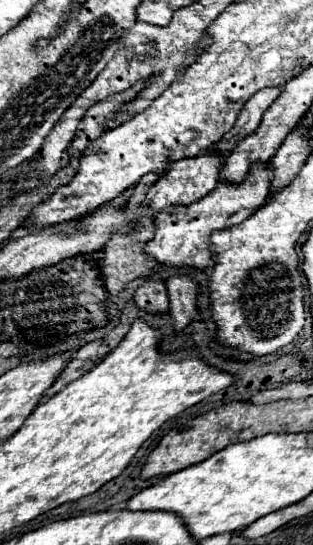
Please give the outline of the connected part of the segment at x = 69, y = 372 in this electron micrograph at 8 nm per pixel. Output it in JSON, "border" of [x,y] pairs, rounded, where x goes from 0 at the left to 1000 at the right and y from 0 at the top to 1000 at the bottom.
{"border":[[[233,659],[233,662],[208,673],[208,681],[182,692],[182,699],[163,706],[163,714],[150,714],[144,728],[163,728],[163,725],[188,721],[214,703],[227,703],[227,699],[252,695],[259,688],[272,688],[297,670],[304,670],[297,659]]]}

